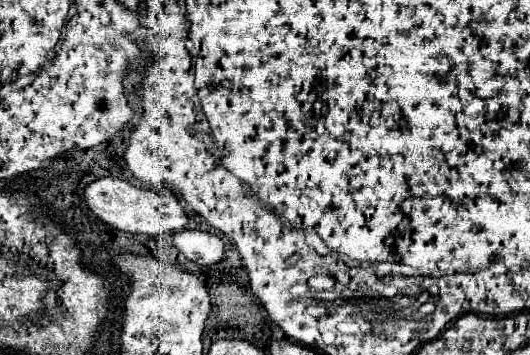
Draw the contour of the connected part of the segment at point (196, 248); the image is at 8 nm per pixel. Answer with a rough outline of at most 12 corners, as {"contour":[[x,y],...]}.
{"contour":[[184,229],[172,235],[186,259],[212,267],[226,259],[220,237]]}

